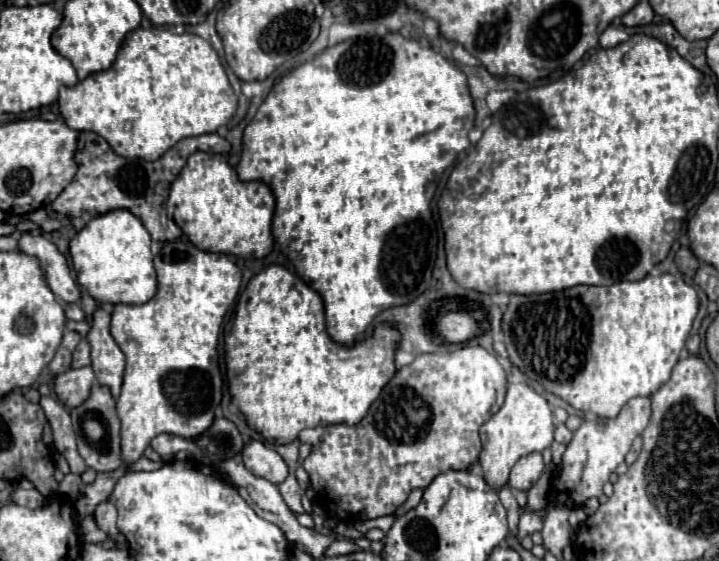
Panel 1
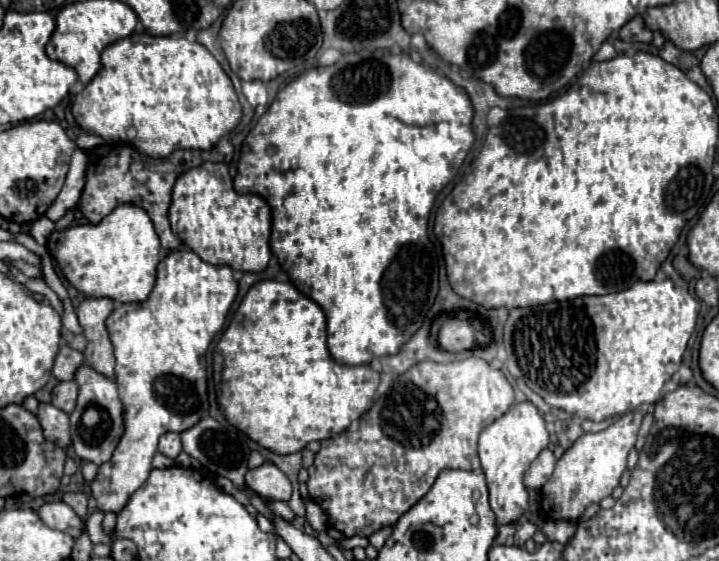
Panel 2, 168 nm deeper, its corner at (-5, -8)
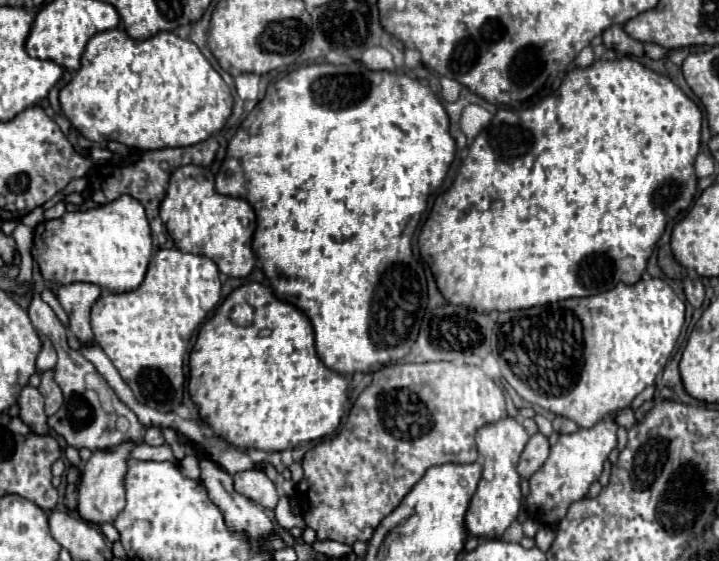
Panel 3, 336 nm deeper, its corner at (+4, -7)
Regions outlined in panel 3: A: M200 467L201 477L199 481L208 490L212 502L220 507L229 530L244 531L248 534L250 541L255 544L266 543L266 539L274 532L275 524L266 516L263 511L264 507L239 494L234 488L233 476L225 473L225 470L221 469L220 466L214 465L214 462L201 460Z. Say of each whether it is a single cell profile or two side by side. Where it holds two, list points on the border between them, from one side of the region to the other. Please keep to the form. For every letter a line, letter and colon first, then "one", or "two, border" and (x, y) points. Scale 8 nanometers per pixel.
A: one

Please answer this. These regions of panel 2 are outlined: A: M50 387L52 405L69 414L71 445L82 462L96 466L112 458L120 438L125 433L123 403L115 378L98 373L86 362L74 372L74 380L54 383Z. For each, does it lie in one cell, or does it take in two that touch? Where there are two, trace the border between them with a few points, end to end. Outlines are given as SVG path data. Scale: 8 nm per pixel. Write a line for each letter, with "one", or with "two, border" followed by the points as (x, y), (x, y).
A: two, border (72, 380), (77, 384), (77, 396), (73, 409), (68, 413)

